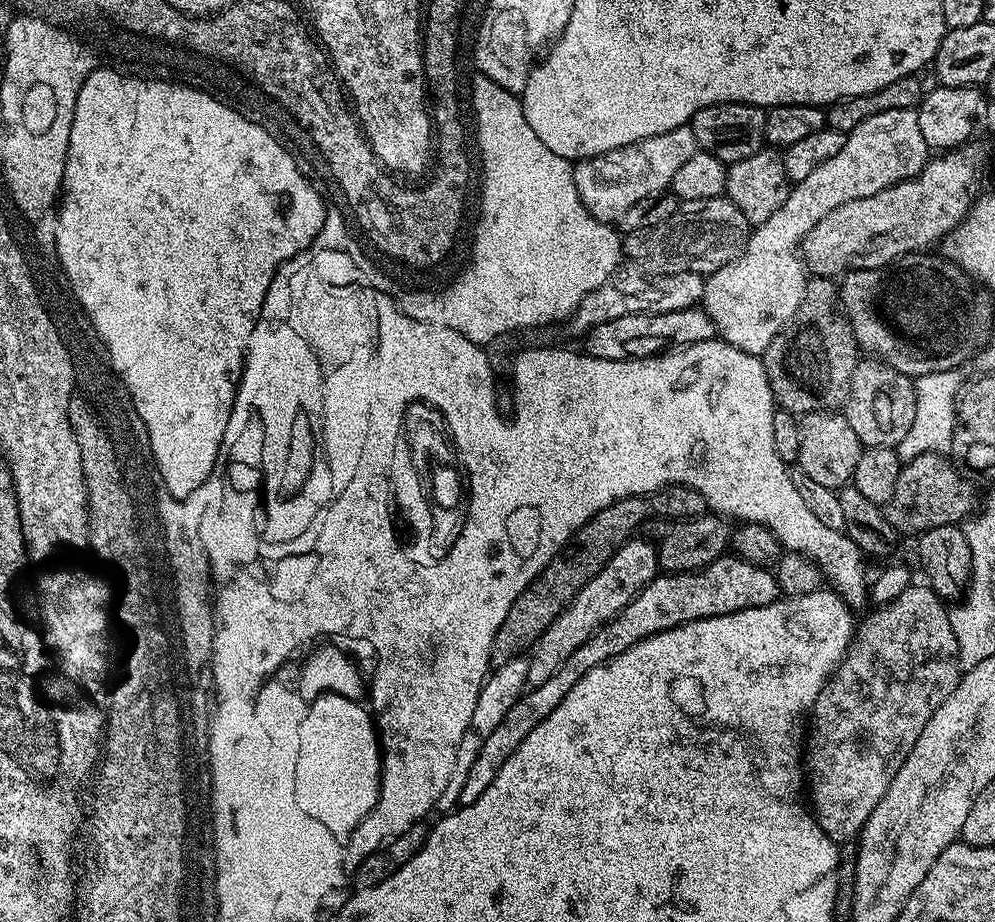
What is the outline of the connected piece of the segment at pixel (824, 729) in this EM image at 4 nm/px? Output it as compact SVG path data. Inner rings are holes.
M923 583L920 584L914 585L913 588L912 585L905 586L902 594L898 594L898 598L877 607L875 609L877 612L861 628L859 625L858 631L853 635L852 645L844 655L844 660L836 665L836 671L822 686L810 713L810 727L806 732L806 780L810 785L810 808L816 817L818 826L822 826L822 830L837 846L855 841L859 837L874 806L878 806L878 802L882 802L882 794L886 794L886 790L890 790L890 782L894 782L894 774L898 774L902 762L906 762L910 750L914 750L914 742L918 742L918 734L922 734L922 730L926 730L926 722L930 722L934 710L938 710L938 706L942 706L942 702L946 702L946 698L950 698L954 686L958 686L962 675L958 638L954 638L954 630L950 626L949 609L944 608L945 601L931 588Z

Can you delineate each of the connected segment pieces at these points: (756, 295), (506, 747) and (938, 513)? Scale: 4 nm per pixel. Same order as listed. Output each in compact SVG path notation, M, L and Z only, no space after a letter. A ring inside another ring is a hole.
M911 108L910 110L886 110L882 114L874 114L870 118L866 118L866 122L862 122L862 126L858 126L853 132L845 135L842 150L838 150L838 154L834 154L834 158L830 158L827 162L822 162L822 166L818 166L818 170L813 170L809 176L795 181L795 183L791 185L786 202L782 202L782 206L778 206L778 210L774 210L774 214L770 214L770 218L766 218L766 222L755 225L755 227L751 229L748 242L744 245L740 255L735 256L730 262L723 264L718 270L707 273L704 282L702 307L704 313L712 320L712 325L716 328L719 339L725 340L730 346L734 346L746 354L763 357L764 351L770 346L770 342L774 342L774 338L786 327L792 315L798 310L798 306L804 297L804 287L808 285L809 277L806 275L806 265L801 248L804 239L810 234L810 230L814 230L814 226L818 226L818 222L822 218L826 218L826 214L830 214L830 210L834 210L846 202L854 202L858 198L870 198L874 194L878 194L882 190L894 186L900 180L909 180L911 176L917 176L917 174L924 169L924 165L928 163L930 159L930 149L925 139L922 138L921 127L918 126L918 114L916 111L917 109L915 108Z
M725 554L720 556L710 566L699 568L697 572L673 572L671 574L658 574L651 580L640 593L638 593L626 607L615 616L613 620L602 625L589 640L582 642L566 662L547 682L542 682L542 686L537 688L528 688L518 702L490 730L488 736L483 737L480 741L480 749L474 758L474 766L470 766L470 774L466 774L466 782L462 785L462 794L460 795L459 807L465 808L482 794L486 794L486 786L498 778L498 770L506 766L506 758L522 746L522 738L542 722L578 686L578 682L590 670L598 666L607 664L618 654L630 650L638 642L650 638L659 632L665 632L671 628L677 628L683 624L689 624L695 620L705 620L706 618L718 618L722 614L734 614L738 610L747 608L757 608L758 606L770 606L774 601L781 599L782 593L778 582L776 581L775 571L754 566L734 554Z
M927 452L918 458L909 460L901 467L898 483L894 486L894 494L886 506L886 515L890 526L894 526L897 533L900 534L904 534L904 532L919 534L943 524L959 525L961 522L967 521L977 507L978 496L976 500L976 492L972 488L975 488L973 481L962 478L962 474L958 474L958 470L947 455L939 452Z

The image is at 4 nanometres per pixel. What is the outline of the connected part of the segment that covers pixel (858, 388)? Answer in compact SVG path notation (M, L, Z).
M864 359L857 363L850 378L850 390L848 391L848 399L844 401L842 414L850 422L854 434L858 434L864 448L896 448L909 433L911 426L914 425L916 385L913 377L894 370L894 366L890 366L885 360Z

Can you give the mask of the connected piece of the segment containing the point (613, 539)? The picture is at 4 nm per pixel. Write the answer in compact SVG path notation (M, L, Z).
M674 484L670 488L659 492L653 492L646 496L631 496L622 498L594 514L581 528L572 535L572 539L564 545L564 549L556 555L556 559L550 561L544 571L541 572L533 584L528 584L522 594L510 606L510 614L506 614L506 622L498 626L494 634L494 646L490 646L490 664L493 669L501 668L511 660L519 660L531 649L538 638L562 614L562 610L610 562L612 555L617 552L626 541L633 539L632 532L641 527L644 521L656 518L668 518L673 521L692 520L696 516L705 515L709 511L706 498L698 494L693 488L687 488L681 484Z

